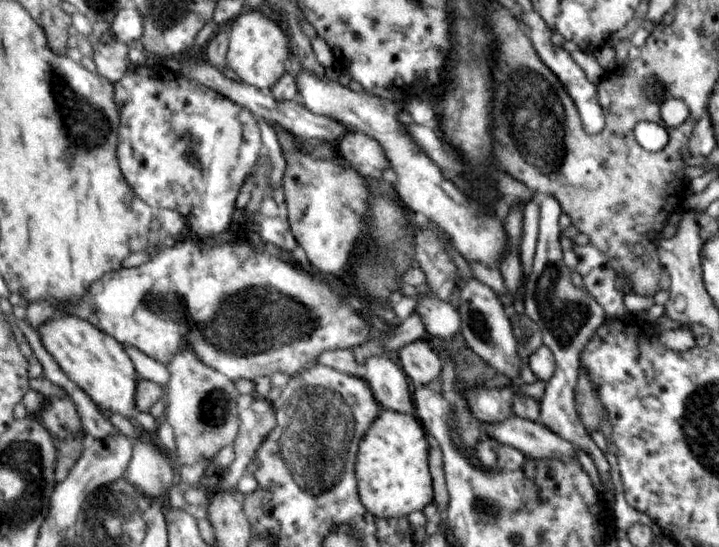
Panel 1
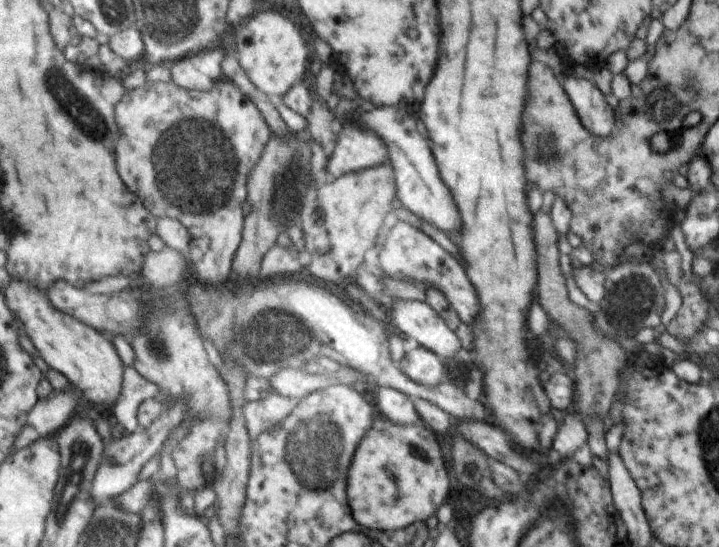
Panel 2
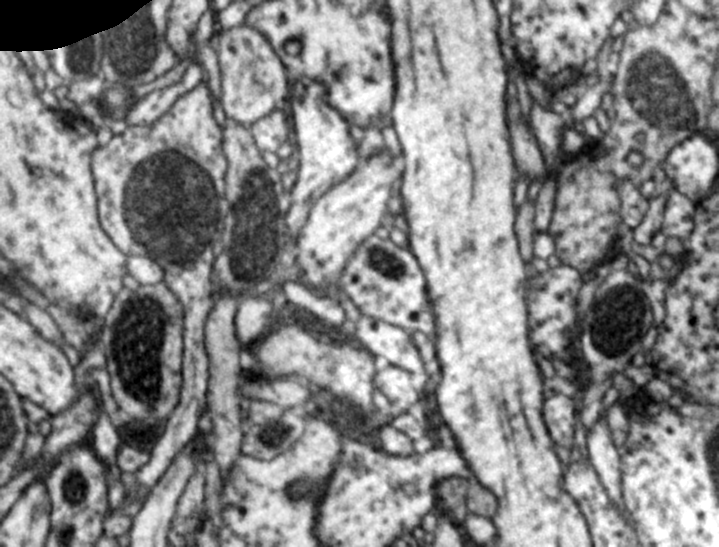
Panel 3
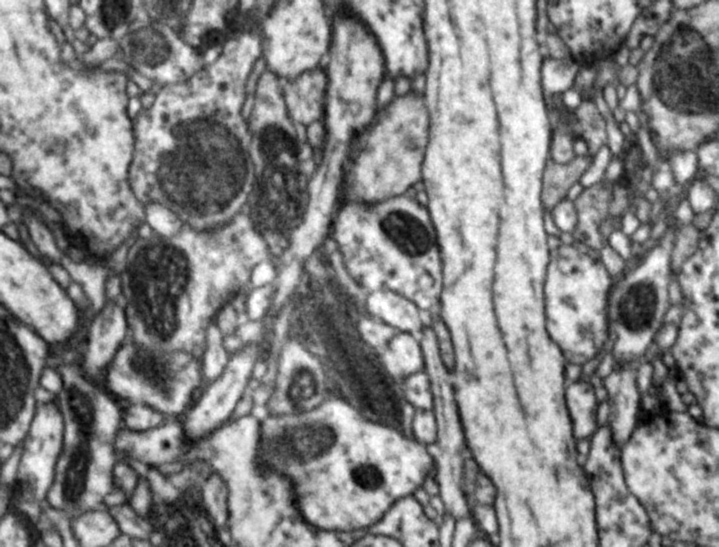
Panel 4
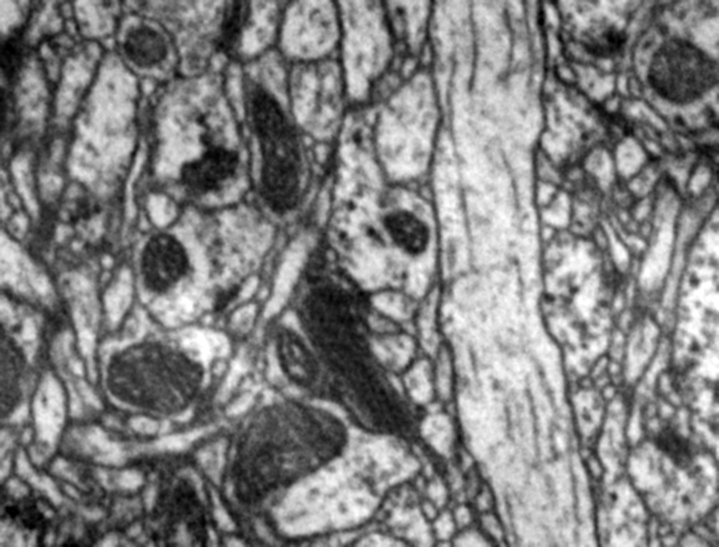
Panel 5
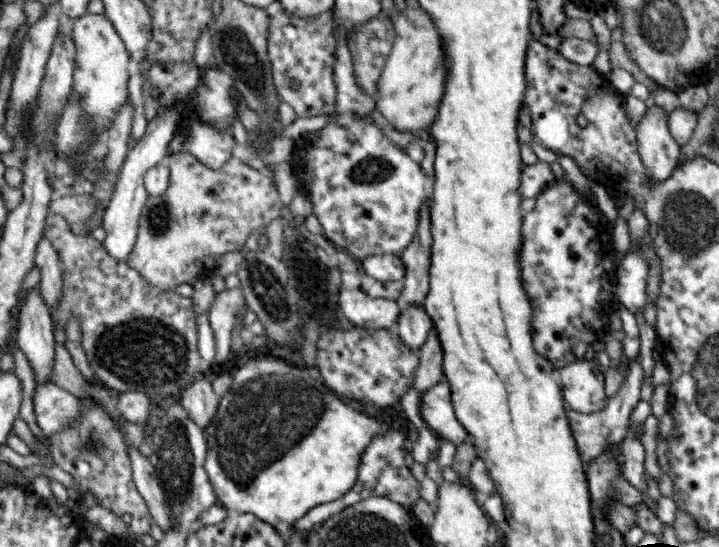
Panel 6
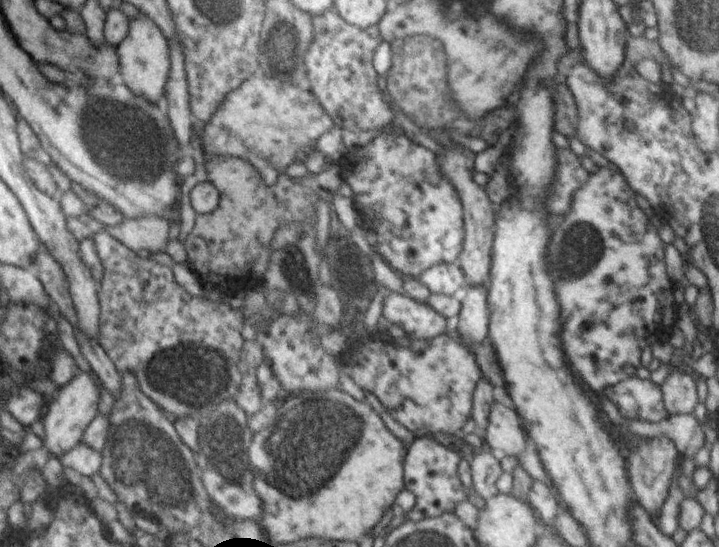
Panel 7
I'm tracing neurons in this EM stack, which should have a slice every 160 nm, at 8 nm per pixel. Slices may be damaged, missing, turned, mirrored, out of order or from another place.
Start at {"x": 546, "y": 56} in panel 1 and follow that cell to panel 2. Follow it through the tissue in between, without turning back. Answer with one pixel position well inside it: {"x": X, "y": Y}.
{"x": 588, "y": 102}

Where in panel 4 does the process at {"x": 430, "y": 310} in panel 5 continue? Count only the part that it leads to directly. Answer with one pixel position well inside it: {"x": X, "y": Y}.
{"x": 449, "y": 476}

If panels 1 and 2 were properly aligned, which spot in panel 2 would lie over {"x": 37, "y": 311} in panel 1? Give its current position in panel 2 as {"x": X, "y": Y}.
{"x": 42, "y": 323}

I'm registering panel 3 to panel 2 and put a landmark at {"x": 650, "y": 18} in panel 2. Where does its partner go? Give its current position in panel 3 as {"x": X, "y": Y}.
{"x": 615, "y": 32}

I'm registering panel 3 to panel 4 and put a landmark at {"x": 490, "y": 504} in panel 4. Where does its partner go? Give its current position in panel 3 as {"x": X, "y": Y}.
{"x": 482, "y": 526}

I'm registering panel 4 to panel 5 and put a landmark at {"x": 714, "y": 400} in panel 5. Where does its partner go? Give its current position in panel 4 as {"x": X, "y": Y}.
{"x": 714, "y": 400}

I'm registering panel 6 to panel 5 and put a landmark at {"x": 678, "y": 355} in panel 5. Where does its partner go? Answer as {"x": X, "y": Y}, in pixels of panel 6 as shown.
{"x": 668, "y": 321}

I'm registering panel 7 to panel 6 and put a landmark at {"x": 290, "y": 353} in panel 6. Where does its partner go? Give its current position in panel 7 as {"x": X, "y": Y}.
{"x": 344, "y": 370}

